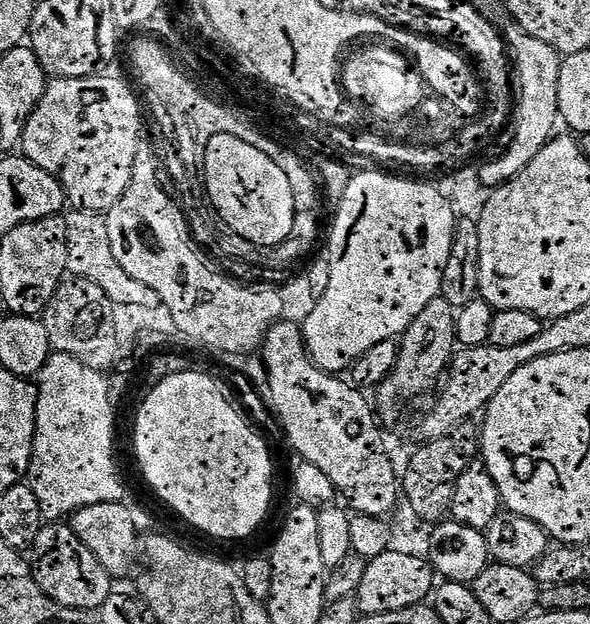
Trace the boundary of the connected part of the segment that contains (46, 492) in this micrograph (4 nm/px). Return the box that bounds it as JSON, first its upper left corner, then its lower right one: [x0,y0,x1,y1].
[27,410,126,520]

